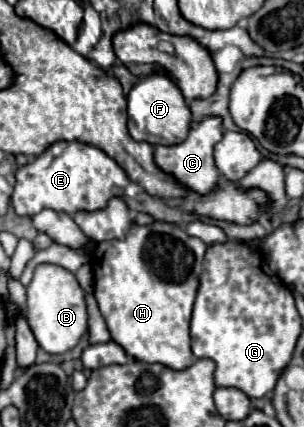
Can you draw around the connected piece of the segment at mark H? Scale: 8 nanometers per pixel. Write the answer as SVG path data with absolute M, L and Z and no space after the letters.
M153 222L147 226L133 224L125 240L99 242L93 250L93 276L95 276L95 298L99 310L107 322L111 338L125 348L127 354L141 362L159 362L173 370L183 370L195 360L189 342L189 320L193 300L199 286L201 262L207 246L203 240L189 236L183 228L167 222Z

